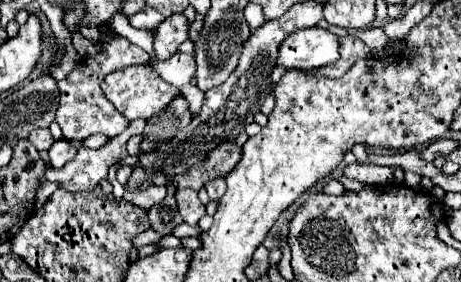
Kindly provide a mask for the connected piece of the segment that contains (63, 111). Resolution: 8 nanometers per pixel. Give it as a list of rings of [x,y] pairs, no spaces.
[[[114,38],[110,46],[104,46],[102,52],[96,58],[84,58],[78,62],[78,66],[70,72],[70,76],[62,82],[58,82],[60,88],[60,106],[56,110],[56,122],[60,124],[66,140],[84,140],[92,134],[104,134],[108,138],[120,134],[126,130],[130,122],[114,110],[114,106],[104,98],[102,94],[102,80],[114,70],[132,66],[132,64],[146,64],[150,60],[150,54],[134,44],[130,44],[126,38]]]

